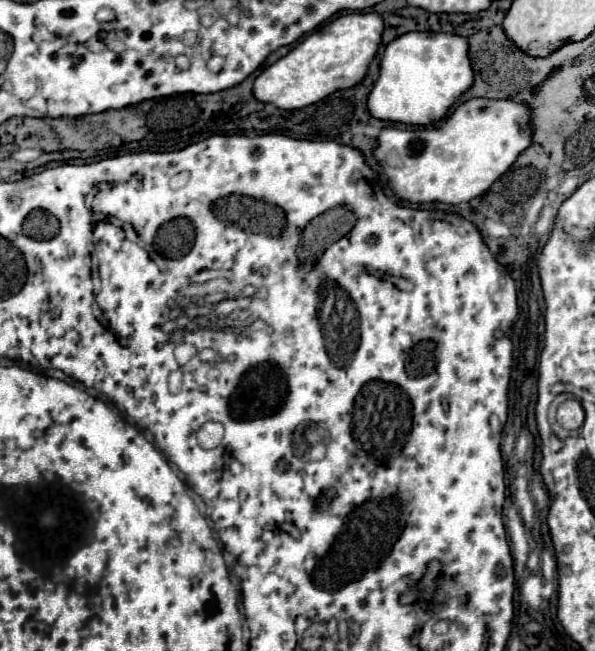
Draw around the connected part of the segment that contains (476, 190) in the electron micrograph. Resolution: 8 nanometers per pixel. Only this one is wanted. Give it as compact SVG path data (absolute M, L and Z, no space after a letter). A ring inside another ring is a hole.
M469 99L461 103L445 123L427 129L395 129L385 127L379 133L379 147L375 151L389 183L399 199L411 203L449 203L459 205L463 201L471 201L473 197L485 193L515 161L517 157L531 147L531 121L533 111L529 111L527 103L517 103L511 99Z

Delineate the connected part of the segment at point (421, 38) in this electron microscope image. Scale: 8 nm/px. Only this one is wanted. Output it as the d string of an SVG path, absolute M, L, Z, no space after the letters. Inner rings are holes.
M405 33L393 39L381 57L379 79L375 81L367 109L375 119L427 127L445 117L449 107L473 83L467 57L467 41L449 33Z

